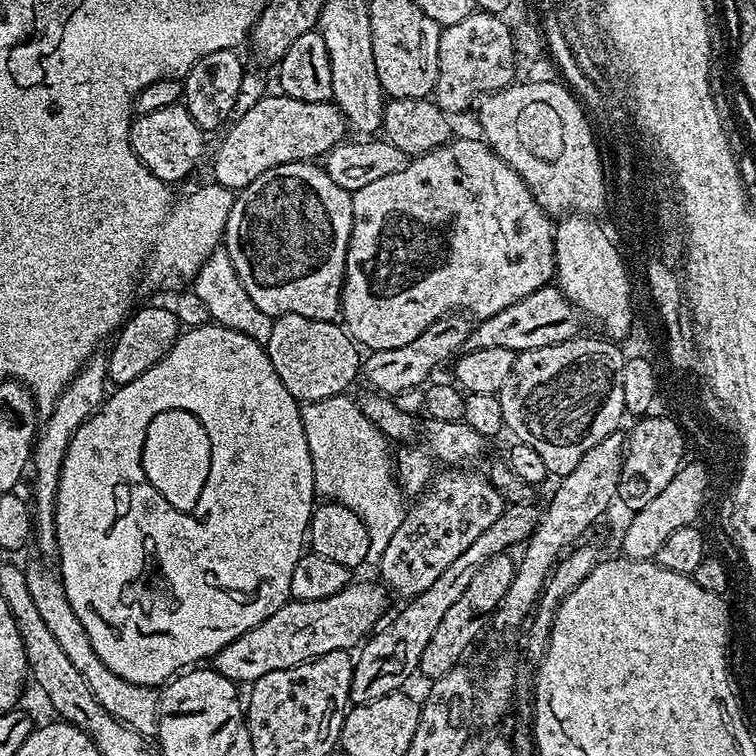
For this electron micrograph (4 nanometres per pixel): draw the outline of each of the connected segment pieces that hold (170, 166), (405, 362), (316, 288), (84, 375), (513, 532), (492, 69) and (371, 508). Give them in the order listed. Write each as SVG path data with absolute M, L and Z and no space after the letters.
M183 103L164 106L160 110L144 115L137 115L132 122L130 142L134 154L154 174L154 178L162 178L169 186L176 186L179 180L184 180L196 168L200 155L204 152L206 133L190 118L188 109Z
M449 314L442 320L430 322L430 326L426 326L426 330L422 330L422 334L418 334L418 338L414 338L414 342L406 342L406 346L398 346L389 352L372 352L369 355L369 360L367 357L362 364L363 379L368 379L367 387L377 392L383 392L386 396L396 398L399 397L399 392L408 392L411 388L418 387L417 389L419 389L421 386L427 385L430 380L428 375L435 368L442 367L448 359L451 361L465 351L464 343L466 338L470 338L474 324L471 319L459 320L458 317L459 315Z
M299 160L293 164L274 166L270 170L266 170L266 174L258 174L258 178L254 178L254 182L250 182L250 186L239 189L234 206L230 210L230 218L226 222L222 248L223 251L228 253L230 262L234 262L234 270L238 274L242 286L246 286L246 294L250 294L250 299L254 302L254 306L258 306L258 310L262 310L262 314L273 318L285 316L286 314L302 314L302 318L335 321L342 312L346 250L350 242L351 229L352 193L338 186L319 163Z
M97 354L84 363L82 370L68 383L66 390L58 398L52 413L43 421L38 435L32 445L30 461L30 480L32 476L32 522L34 525L34 548L40 552L56 551L56 499L58 498L58 482L62 478L62 462L66 458L66 450L70 446L70 438L100 408L106 399L104 387L109 387L108 357Z
M532 502L509 503L498 518L498 522L494 522L494 526L489 526L483 534L478 534L472 545L467 550L462 550L462 554L458 554L458 558L454 558L450 566L446 566L446 571L439 576L438 582L434 582L434 586L430 586L430 590L411 597L405 603L408 605L393 618L392 624L385 623L363 641L359 649L360 656L358 652L352 665L350 694L353 705L374 702L374 698L386 698L386 694L399 692L412 675L414 677L417 675L422 662L422 650L426 650L431 636L434 635L434 629L438 626L438 622L442 622L442 617L450 611L450 606L454 606L454 602L462 598L462 593L466 591L466 586L470 586L474 574L478 574L478 570L482 570L482 566L490 562L490 558L503 556L512 550L508 548L514 547L515 544L523 545L532 537L536 527L540 525L542 515L541 509L539 507L536 509L534 505Z
M474 10L462 22L444 28L438 42L438 82L436 105L449 114L464 112L490 92L499 92L517 79L516 47L512 31L503 15Z
M341 394L307 401L300 409L302 430L306 430L306 446L310 446L317 497L346 506L362 518L370 534L368 560L379 562L394 530L402 526L406 496L394 471L394 452L388 449L391 448L390 441L376 429L370 418L366 418L366 414L362 414L359 403L350 397Z

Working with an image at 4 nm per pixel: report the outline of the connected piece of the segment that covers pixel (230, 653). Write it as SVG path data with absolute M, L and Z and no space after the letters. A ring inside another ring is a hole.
M368 580L361 584L353 582L338 594L330 594L330 598L289 599L288 603L270 614L266 622L254 626L254 630L246 630L246 634L234 638L230 646L213 656L211 667L230 681L251 682L262 678L262 674L270 674L270 670L286 670L308 660L317 660L322 654L330 654L334 650L347 652L355 649L385 619L383 616L390 593L383 583L375 583L371 584Z

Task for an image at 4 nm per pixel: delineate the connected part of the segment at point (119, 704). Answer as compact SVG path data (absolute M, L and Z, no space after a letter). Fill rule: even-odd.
M44 564L27 565L24 568L24 577L26 578L26 587L30 589L30 598L34 598L34 607L38 610L38 615L42 617L42 622L46 622L50 634L54 634L58 646L62 646L66 658L70 658L70 662L77 668L78 674L82 674L82 678L86 678L86 686L90 686L90 690L94 694L94 698L98 698L98 702L108 711L111 716L118 718L126 726L130 726L135 732L152 738L156 735L156 718L160 715L160 697L156 688L147 688L146 686L138 686L134 682L126 682L126 678L118 678L118 674L114 674L114 670L110 670L106 666L106 662L102 662L102 658L98 658L98 654L94 654L94 646L90 646L90 638L86 638L86 630L82 630L82 622L78 622L78 614L74 614L74 609L70 607L70 598L66 598L66 590L62 586L59 575L55 571L52 572Z

